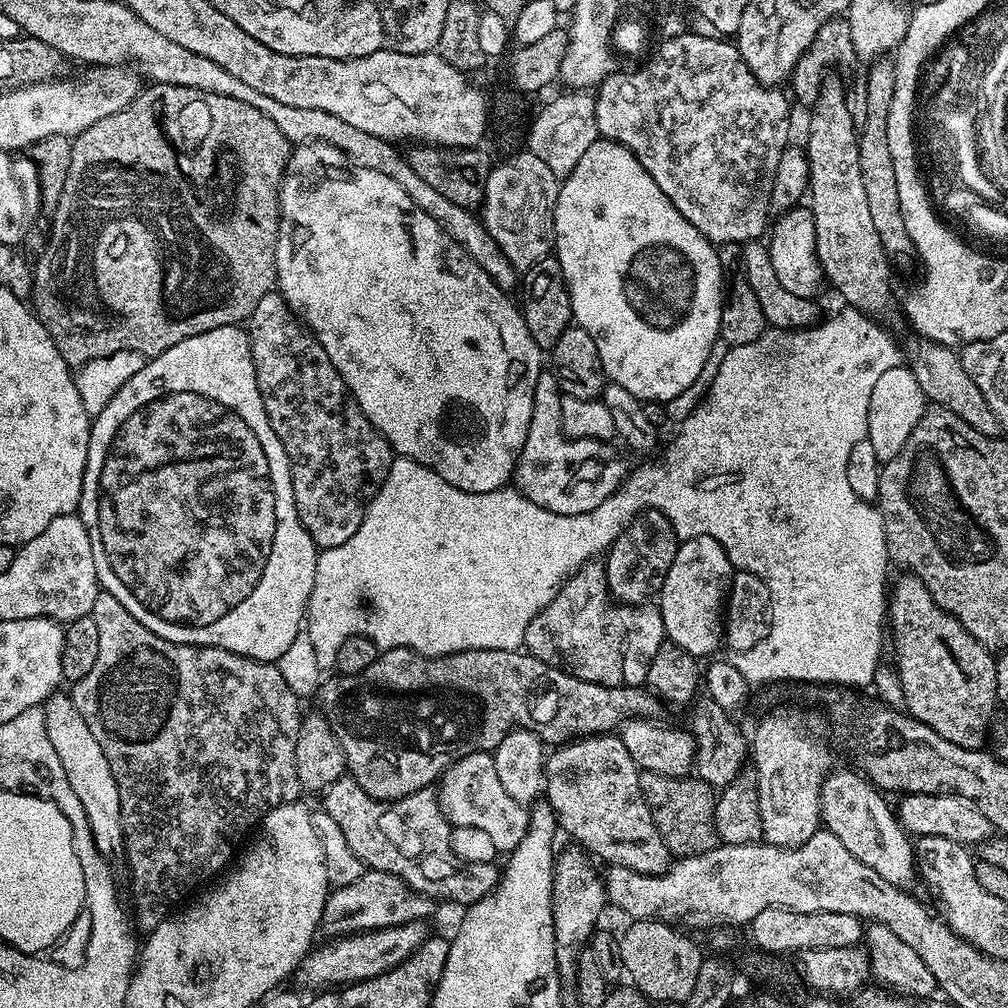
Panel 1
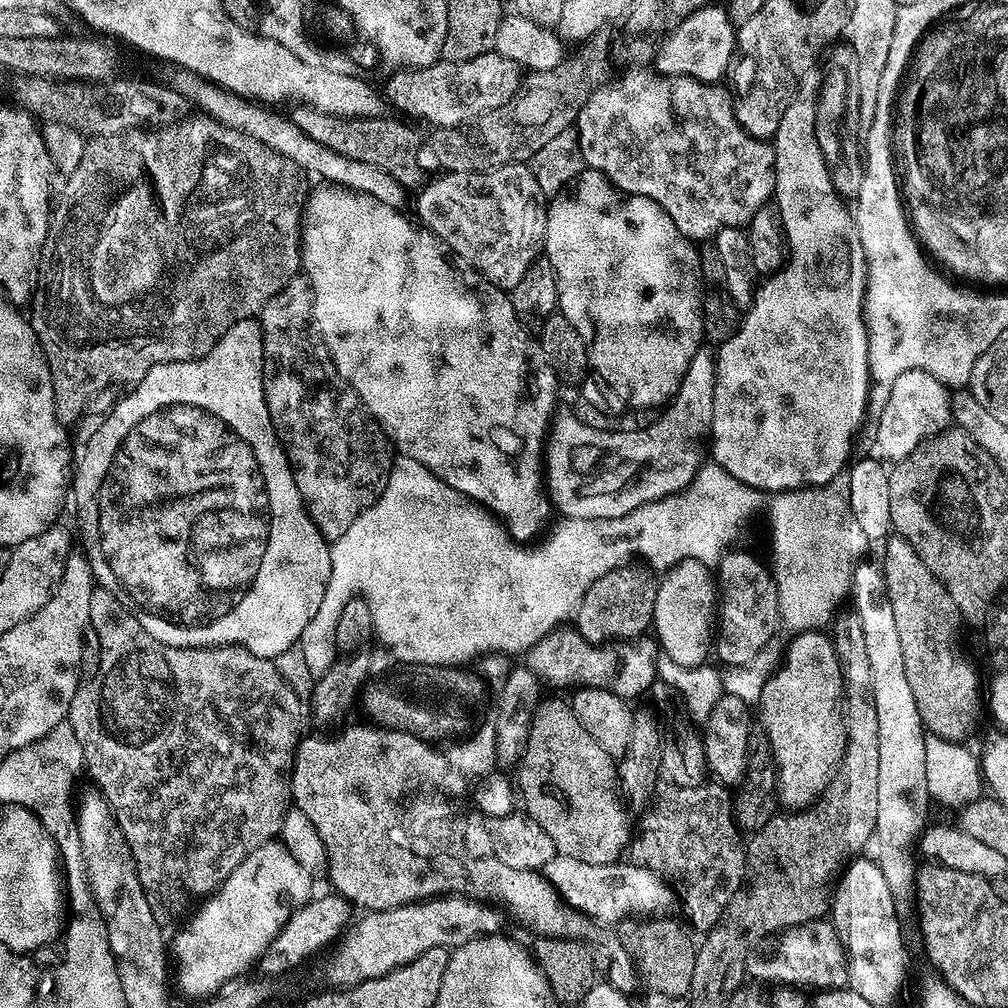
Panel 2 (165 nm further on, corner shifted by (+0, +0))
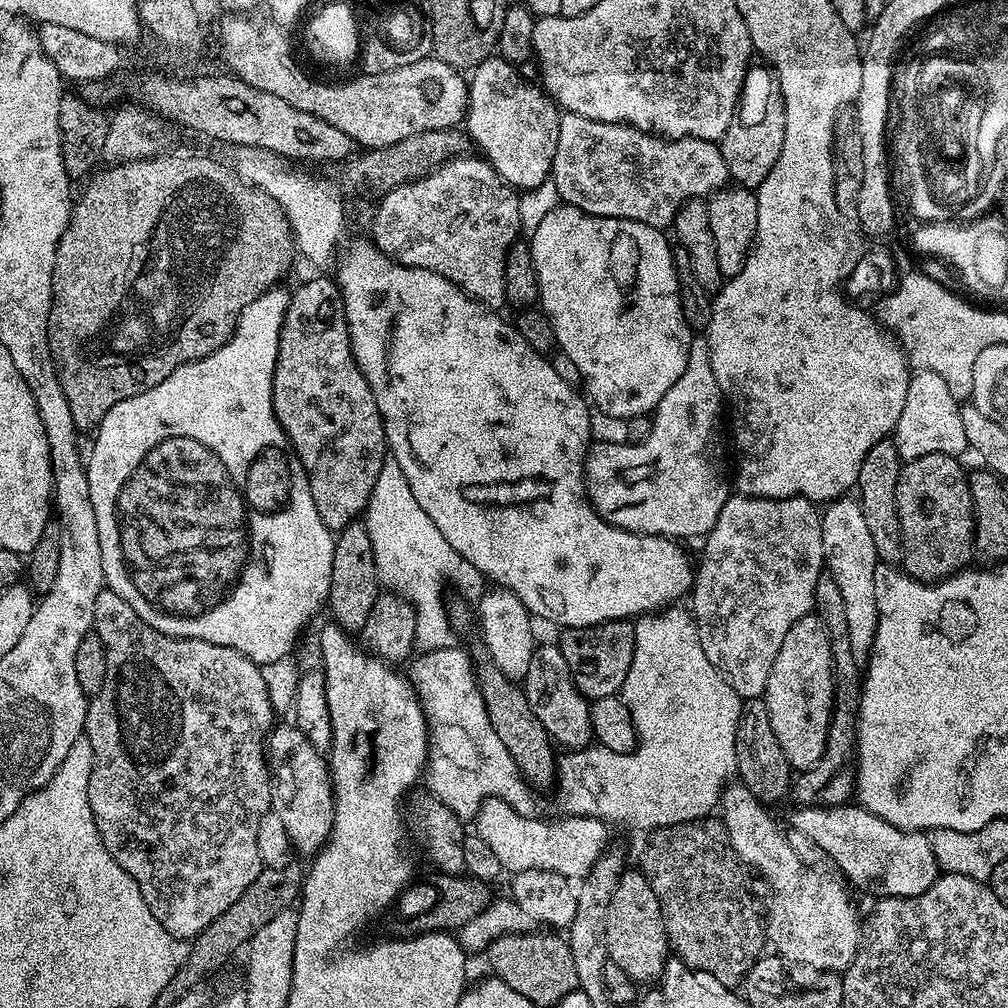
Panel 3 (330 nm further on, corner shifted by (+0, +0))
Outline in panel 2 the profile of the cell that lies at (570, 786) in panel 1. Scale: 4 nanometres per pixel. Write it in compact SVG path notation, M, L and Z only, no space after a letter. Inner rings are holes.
M541 699L536 709L532 711L531 728L528 731L527 744L524 747L524 753L517 767L518 778L516 784L520 793L520 800L524 802L525 813L534 818L534 822L538 822L538 826L542 826L542 830L546 830L546 834L550 834L550 842L554 842L557 853L561 856L569 856L570 858L578 858L582 862L590 862L591 864L611 864L619 861L620 855L624 852L624 847L629 847L630 836L628 840L628 814L624 810L625 801L622 799L621 789L618 787L618 764L613 757L606 754L606 750L602 750L602 746L598 746L598 742L594 742L594 738L590 738L590 734L586 734L586 730L582 730L582 726L578 722L578 718L572 713L571 707L567 703L564 704L560 700Z

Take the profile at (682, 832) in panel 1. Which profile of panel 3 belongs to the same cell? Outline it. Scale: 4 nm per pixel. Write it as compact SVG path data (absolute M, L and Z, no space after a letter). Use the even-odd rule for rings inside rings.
M704 822L658 828L649 836L652 837L644 848L644 857L641 858L639 867L658 898L671 951L689 967L712 974L726 985L739 985L765 949L760 945L758 914L754 914L752 904L744 893L744 883L732 852L721 843L716 828L707 828Z

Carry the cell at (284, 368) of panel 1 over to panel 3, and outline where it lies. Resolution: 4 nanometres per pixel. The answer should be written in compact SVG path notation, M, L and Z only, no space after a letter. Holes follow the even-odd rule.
M318 274L315 277L302 283L296 290L294 288L288 297L288 309L282 322L280 341L278 342L278 358L276 359L274 378L272 379L272 405L274 406L274 414L286 434L286 438L291 442L292 449L295 450L296 457L302 462L304 473L308 476L310 494L314 494L314 506L318 506L318 518L322 518L322 522L326 522L326 526L332 533L339 534L346 525L353 523L359 517L356 516L359 512L361 515L367 509L374 490L374 484L378 482L378 474L382 470L386 455L384 419L380 416L378 402L374 398L374 394L370 390L370 386L366 382L366 378L352 353L352 343L348 337L348 323L344 313L344 300L340 297L340 287L327 275Z

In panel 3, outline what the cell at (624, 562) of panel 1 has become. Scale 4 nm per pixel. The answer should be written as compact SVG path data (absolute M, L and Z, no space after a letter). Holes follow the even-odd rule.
M607 620L592 628L570 628L558 640L558 647L575 677L580 695L589 701L615 696L623 689L636 645L633 625L627 620Z

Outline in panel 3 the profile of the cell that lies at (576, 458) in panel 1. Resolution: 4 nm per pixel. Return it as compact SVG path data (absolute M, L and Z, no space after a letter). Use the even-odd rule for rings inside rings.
M700 334L693 335L682 378L678 378L678 382L666 390L662 402L655 405L650 438L640 445L593 443L589 447L584 462L584 481L588 484L588 496L596 513L614 526L645 536L707 537L714 522L718 522L718 514L722 514L722 506L726 506L730 495L729 481L728 484L724 481L724 436L720 433L720 408L722 397L718 378L714 378L714 370L710 366L707 339Z

